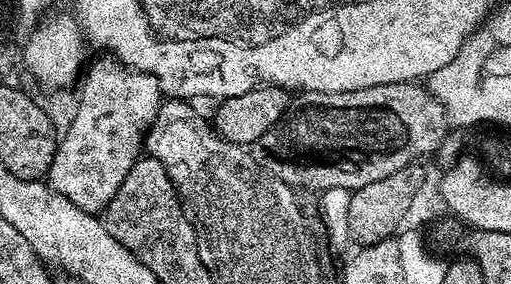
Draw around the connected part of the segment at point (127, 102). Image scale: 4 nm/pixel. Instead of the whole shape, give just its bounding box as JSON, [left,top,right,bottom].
[45,57,161,213]

